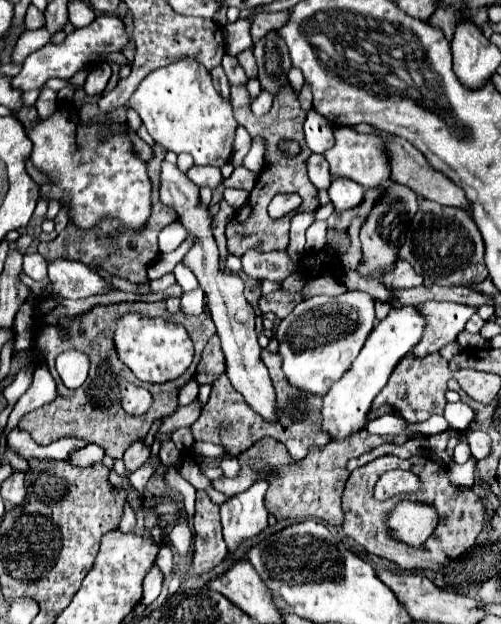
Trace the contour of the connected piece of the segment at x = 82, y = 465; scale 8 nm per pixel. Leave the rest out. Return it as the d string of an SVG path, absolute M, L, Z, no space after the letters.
M87 445L83 449L75 449L75 453L69 453L67 461L79 469L87 469L95 463L101 463L105 456L105 451L99 445Z

